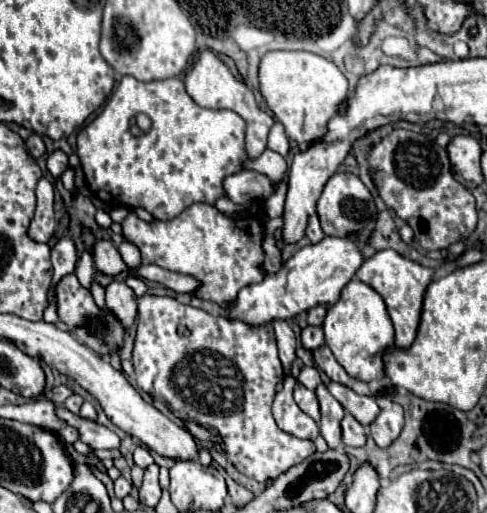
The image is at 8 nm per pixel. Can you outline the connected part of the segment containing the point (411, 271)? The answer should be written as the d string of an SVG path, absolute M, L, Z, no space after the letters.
M386 249L386 251L376 251L372 257L368 257L360 269L356 271L356 277L364 283L368 283L372 289L376 289L382 299L386 301L390 319L394 323L394 333L396 333L396 347L410 347L414 337L416 337L416 329L418 329L418 321L420 321L420 311L422 311L422 297L424 291L428 287L428 283L432 281L434 269L430 267L422 267L406 257L402 257L400 253Z

